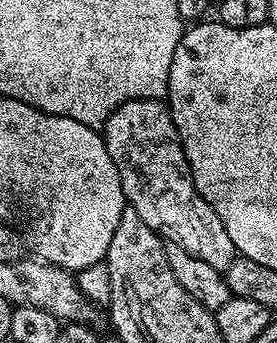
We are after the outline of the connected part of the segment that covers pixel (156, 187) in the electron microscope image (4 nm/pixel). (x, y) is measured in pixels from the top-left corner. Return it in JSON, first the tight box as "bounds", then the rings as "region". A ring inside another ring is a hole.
{"bounds":[101,98,237,271],"region":[[[138,98],[132,102],[126,102],[121,104],[114,112],[108,116],[105,125],[101,130],[103,140],[106,142],[109,148],[109,156],[113,156],[113,164],[117,168],[117,172],[121,176],[121,186],[123,188],[123,194],[128,200],[130,209],[137,212],[137,216],[141,216],[141,220],[145,220],[145,224],[149,224],[149,228],[153,228],[157,232],[163,232],[163,229],[167,229],[166,237],[171,242],[181,244],[181,248],[185,248],[185,252],[189,252],[193,256],[197,256],[197,260],[205,260],[205,264],[210,264],[211,267],[218,270],[226,271],[231,264],[233,264],[237,257],[237,251],[233,240],[229,240],[229,232],[225,232],[225,224],[221,224],[221,220],[217,216],[217,212],[213,212],[213,208],[210,204],[204,200],[202,196],[197,192],[197,188],[193,184],[191,179],[191,169],[187,163],[187,157],[183,151],[183,145],[179,142],[179,133],[177,128],[173,124],[173,116],[171,115],[171,108],[167,105],[166,101],[157,98]]]}

